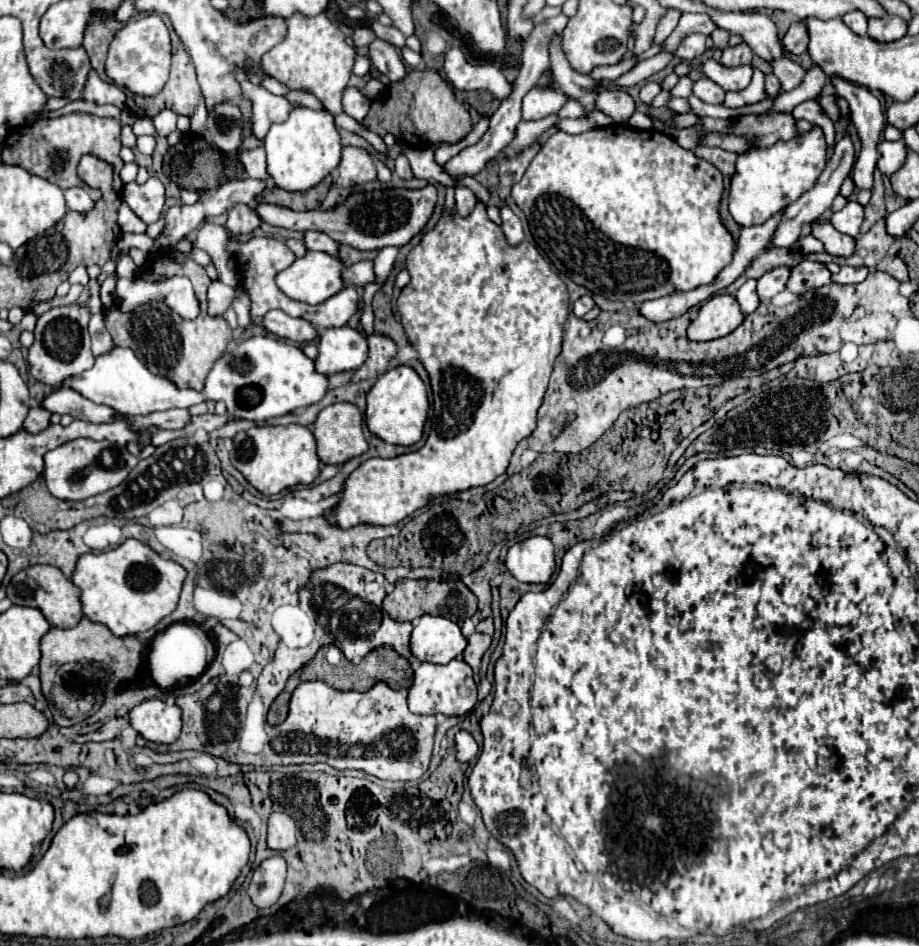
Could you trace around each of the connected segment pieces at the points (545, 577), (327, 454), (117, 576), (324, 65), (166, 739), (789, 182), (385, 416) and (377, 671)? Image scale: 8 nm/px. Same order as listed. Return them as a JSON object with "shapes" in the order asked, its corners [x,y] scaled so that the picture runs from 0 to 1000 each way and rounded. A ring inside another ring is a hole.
{"shapes":[[[[576,568],[552,582],[550,597],[563,614],[593,618],[604,604],[604,578],[595,568]]],[[[365,426],[354,430],[341,447],[341,460],[345,466],[345,481],[354,492],[373,492],[384,483],[395,481],[402,470],[395,462],[395,441],[384,426]]],[[[138,570],[121,582],[88,587],[77,614],[88,623],[90,650],[134,673],[160,667],[182,652],[193,642],[201,608],[203,604],[195,595],[177,591],[149,570]]],[[[321,14],[312,20],[312,29],[312,39],[286,58],[286,73],[317,94],[336,94],[358,119],[371,119],[371,100],[388,60],[386,50],[378,48],[375,37],[356,20],[354,14],[343,18]]],[[[173,739],[156,741],[143,749],[140,764],[156,781],[171,788],[184,788],[193,783],[197,775],[197,749]]],[[[885,132],[882,138],[872,141],[859,149],[843,151],[839,155],[822,155],[802,164],[800,183],[793,193],[793,223],[806,240],[828,238],[859,215],[865,215],[876,202],[880,202],[900,172],[900,155],[893,134]]],[[[430,388],[423,394],[415,396],[410,405],[399,415],[399,434],[397,434],[397,447],[406,460],[412,464],[428,468],[428,470],[452,470],[458,460],[467,437],[467,422],[465,411],[458,399],[447,388]]],[[[349,684],[347,690],[328,707],[328,720],[351,720],[362,728],[369,730],[402,730],[408,722],[417,720],[428,728],[445,728],[449,722],[449,709],[445,705],[445,699],[434,695],[425,684],[412,684],[404,688],[391,703],[382,703],[375,695],[371,695],[367,701],[356,699],[356,684]]]]}

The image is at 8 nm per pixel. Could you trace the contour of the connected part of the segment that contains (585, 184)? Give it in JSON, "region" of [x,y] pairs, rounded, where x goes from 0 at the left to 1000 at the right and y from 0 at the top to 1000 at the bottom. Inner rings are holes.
{"region":[[[667,130],[663,134],[650,134],[650,136],[637,138],[632,143],[619,143],[613,138],[602,141],[595,147],[595,151],[591,151],[589,160],[580,166],[569,189],[565,193],[560,193],[556,200],[558,212],[565,217],[565,221],[571,225],[571,229],[576,234],[576,242],[580,246],[582,257],[593,265],[593,270],[600,274],[600,278],[606,282],[608,289],[617,291],[621,297],[641,305],[643,310],[656,312],[665,318],[689,318],[691,322],[695,322],[704,316],[717,316],[717,314],[730,312],[734,308],[752,308],[761,301],[769,301],[780,293],[780,289],[787,282],[791,282],[795,278],[800,257],[795,253],[793,242],[789,240],[789,236],[782,229],[780,217],[782,217],[785,204],[787,204],[787,185],[785,185],[785,181],[780,181],[780,177],[776,177],[767,168],[761,168],[758,164],[754,164],[754,160],[739,155],[734,151],[734,147],[730,147],[728,143],[721,143],[719,138],[713,138],[713,136],[693,138],[693,136],[687,136],[680,132],[671,132],[671,130]]]}

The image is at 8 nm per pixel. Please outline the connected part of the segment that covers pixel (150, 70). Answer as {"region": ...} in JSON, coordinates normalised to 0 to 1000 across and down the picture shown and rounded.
{"region":[[[153,16],[149,24],[140,22],[119,48],[114,77],[125,90],[145,96],[147,100],[171,100],[184,81],[186,71],[186,41],[180,24],[173,16]]]}

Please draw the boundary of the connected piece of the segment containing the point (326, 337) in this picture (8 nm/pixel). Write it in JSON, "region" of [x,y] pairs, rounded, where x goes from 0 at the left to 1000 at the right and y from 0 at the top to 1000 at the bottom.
{"region":[[[378,344],[351,350],[345,369],[347,375],[343,379],[343,392],[351,396],[362,396],[369,392],[386,392],[399,379],[397,354]]]}

